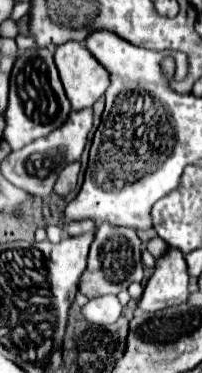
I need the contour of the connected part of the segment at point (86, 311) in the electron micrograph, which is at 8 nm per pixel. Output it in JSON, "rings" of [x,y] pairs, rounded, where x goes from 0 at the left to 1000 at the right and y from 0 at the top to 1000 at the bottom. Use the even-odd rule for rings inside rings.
{"rings":[[[510,791],[510,796],[450,802],[401,834],[421,855],[470,871],[550,871],[599,850],[609,818],[589,812],[579,791]]]}

